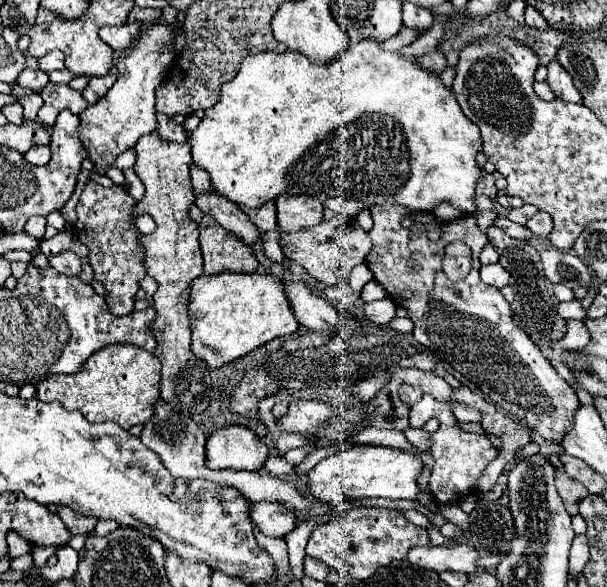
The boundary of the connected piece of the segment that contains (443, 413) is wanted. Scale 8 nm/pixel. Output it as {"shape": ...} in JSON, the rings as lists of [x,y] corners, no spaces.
{"shape":[[[425,394],[421,400],[429,402],[427,410],[435,410],[433,418],[439,420],[439,428],[435,432],[431,432],[431,436],[429,436],[429,440],[431,440],[429,452],[435,458],[435,466],[433,466],[431,480],[428,483],[429,490],[431,490],[435,502],[459,502],[463,496],[477,490],[477,480],[483,476],[485,466],[497,458],[497,448],[491,444],[489,436],[461,430],[455,422],[451,404],[437,402],[429,394]]]}

